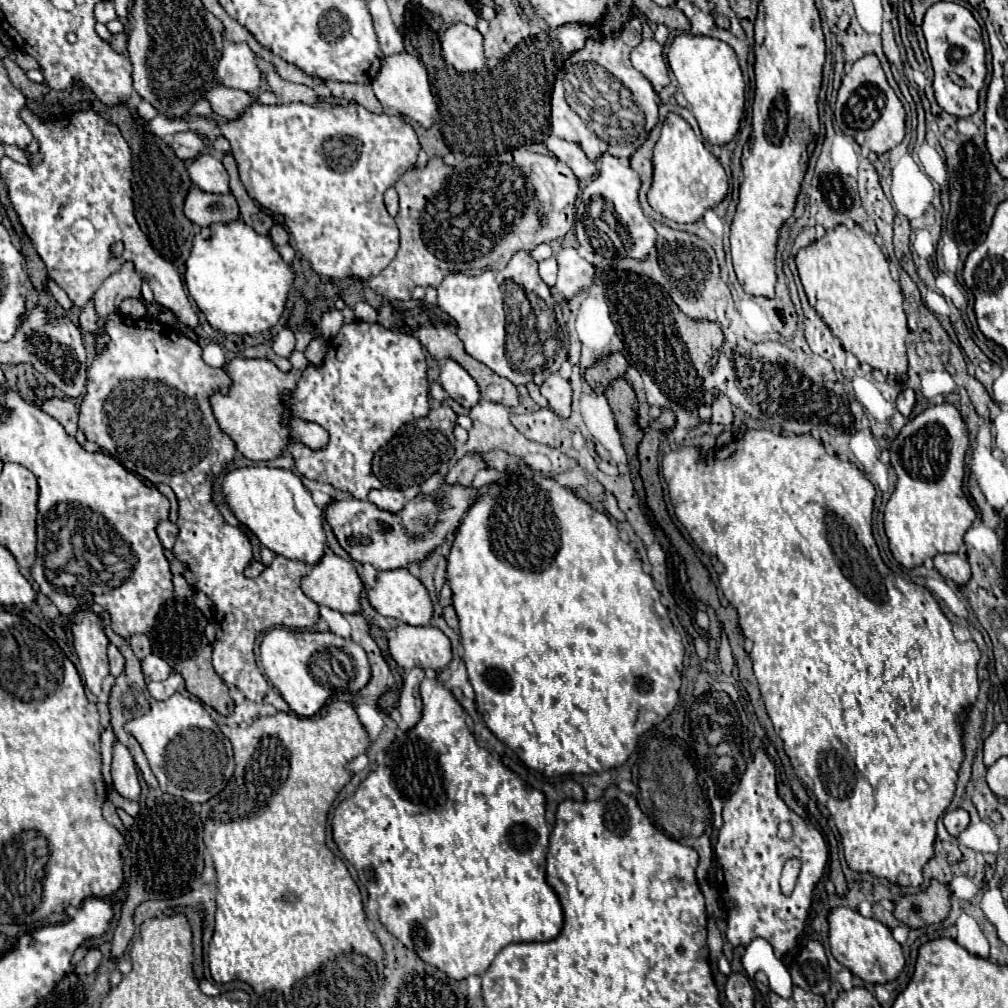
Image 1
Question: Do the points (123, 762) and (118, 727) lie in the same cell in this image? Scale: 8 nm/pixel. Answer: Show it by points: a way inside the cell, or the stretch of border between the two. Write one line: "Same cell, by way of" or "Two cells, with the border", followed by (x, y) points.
Two cells, with the border (117, 741), (128, 748), (139, 770)

